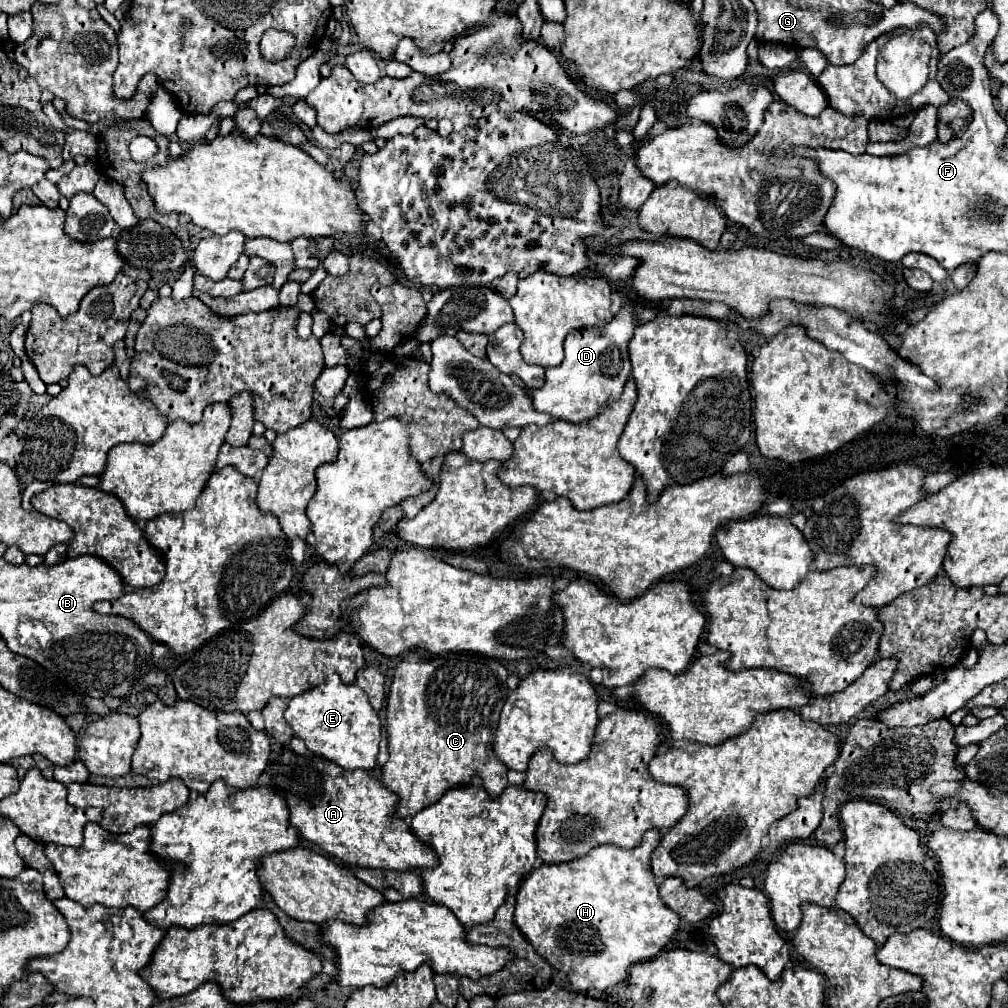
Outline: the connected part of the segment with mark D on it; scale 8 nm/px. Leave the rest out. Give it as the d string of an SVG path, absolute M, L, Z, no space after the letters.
M624 307L608 327L586 327L570 333L564 343L566 357L558 367L546 369L544 387L526 389L534 409L570 423L586 423L600 415L606 405L614 403L622 395L624 381L628 381L632 373L628 343L634 333L634 323L632 307Z

